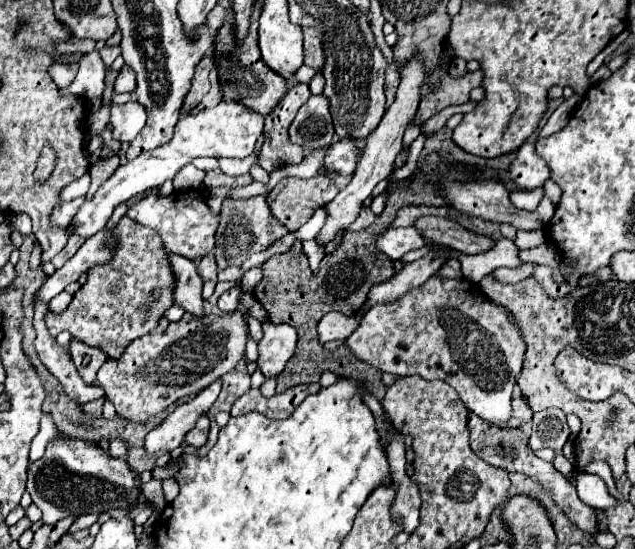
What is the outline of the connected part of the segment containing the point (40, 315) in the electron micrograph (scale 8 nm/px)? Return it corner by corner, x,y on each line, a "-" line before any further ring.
43,301
35,303
35,349
39,353
41,363
59,379
63,385
63,391
69,393
69,399
73,399
77,405
85,405
89,401
95,401
103,397
103,389
97,385
83,385
83,379
79,377
77,369
73,367
73,361
69,359
69,353
57,345
55,337
49,335
45,325
45,313
49,311
49,305

